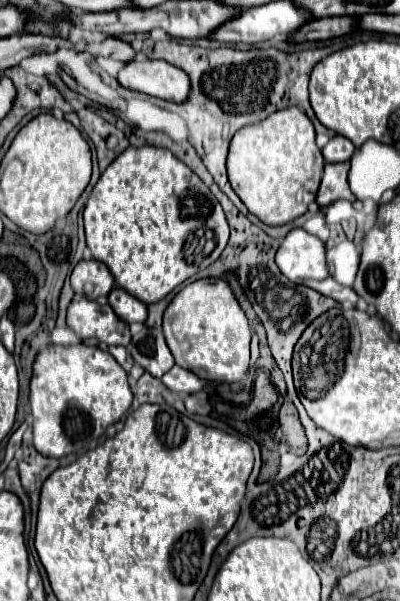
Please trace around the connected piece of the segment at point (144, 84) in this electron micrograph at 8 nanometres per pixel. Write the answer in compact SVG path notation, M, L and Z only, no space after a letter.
M132 60L118 72L118 84L170 102L184 102L190 92L188 76L164 60Z

